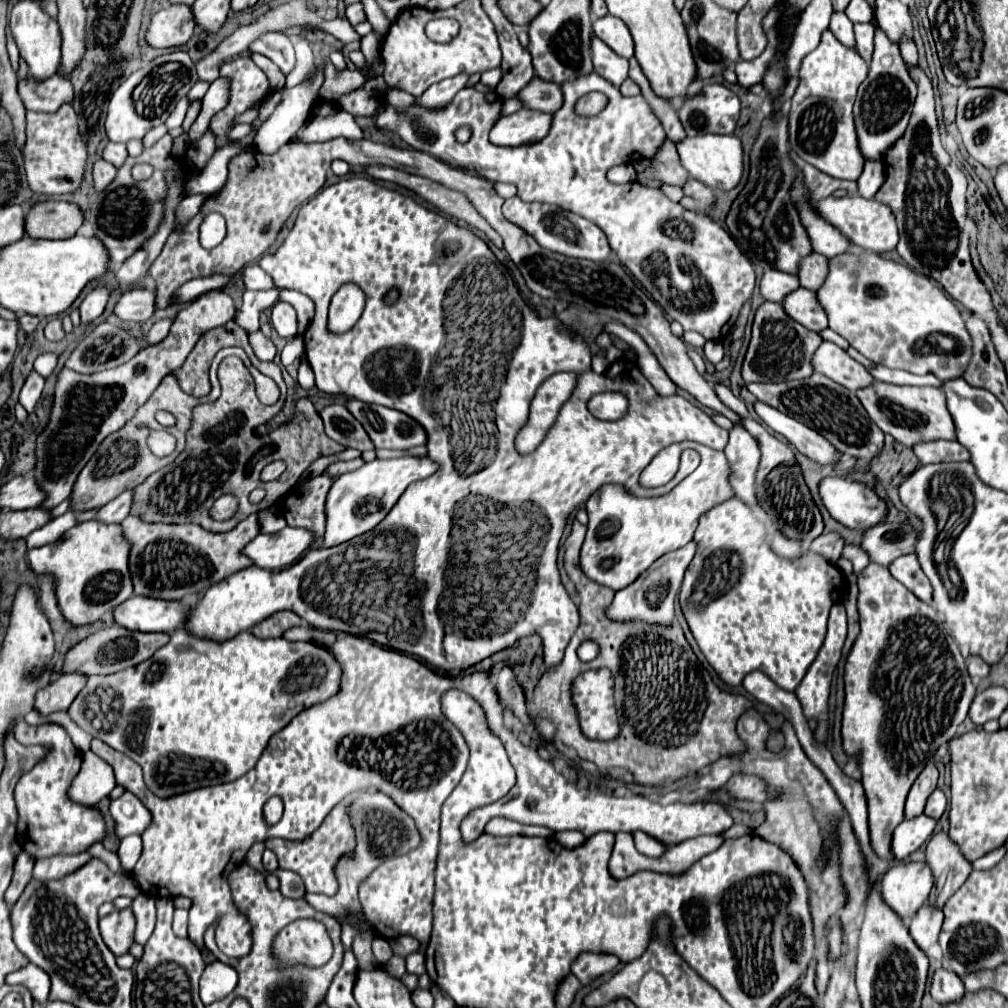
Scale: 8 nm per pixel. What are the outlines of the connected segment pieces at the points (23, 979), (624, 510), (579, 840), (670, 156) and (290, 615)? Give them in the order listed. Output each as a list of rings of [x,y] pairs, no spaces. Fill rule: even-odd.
[[[27,965],[27,967],[23,967],[23,969],[19,969],[19,971],[11,973],[11,975],[7,975],[7,983],[21,983],[21,985],[25,985],[31,991],[33,999],[39,1001],[39,1003],[45,1003],[49,999],[51,979],[37,965]]]
[[[691,441],[673,447],[695,449],[701,455],[701,463],[667,495],[657,499],[641,499],[631,495],[623,485],[603,485],[587,499],[585,509],[589,515],[589,523],[579,561],[583,573],[591,581],[613,591],[627,587],[655,559],[687,545],[693,539],[699,515],[733,495],[733,489],[727,483],[729,465],[723,451],[713,451],[701,443]]]
[[[561,831],[561,833],[555,835],[555,839],[559,843],[563,843],[565,847],[577,847],[577,845],[585,843],[585,839],[583,839],[583,835],[579,831]]]
[[[665,139],[659,147],[659,151],[651,157],[651,165],[637,175],[639,181],[645,179],[659,179],[669,185],[683,185],[689,179],[689,173],[681,169],[681,163],[677,163],[677,153],[675,153],[675,143],[671,139]]]
[[[279,611],[279,613],[267,617],[265,621],[261,621],[259,625],[255,625],[251,631],[255,637],[269,639],[269,637],[281,637],[287,629],[301,625],[301,623],[303,621],[293,611]]]

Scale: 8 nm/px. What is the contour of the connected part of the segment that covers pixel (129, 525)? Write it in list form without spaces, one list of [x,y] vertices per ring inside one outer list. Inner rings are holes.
[[[253,513],[227,533],[211,533],[199,525],[165,525],[145,523],[139,517],[129,515],[123,523],[125,537],[133,543],[131,549],[131,573],[135,595],[155,599],[181,599],[185,595],[197,595],[207,587],[213,587],[229,575],[247,569],[253,561],[243,553],[243,547],[261,533],[259,515]]]

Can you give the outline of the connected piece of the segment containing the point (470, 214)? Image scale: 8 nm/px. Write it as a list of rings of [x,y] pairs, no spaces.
[[[371,165],[367,167],[367,173],[373,177],[373,179],[381,179],[381,181],[391,181],[391,183],[397,183],[409,191],[415,191],[417,195],[421,195],[425,201],[433,203],[437,209],[441,209],[443,213],[451,215],[451,217],[457,217],[457,219],[463,219],[469,227],[481,231],[495,247],[503,245],[499,235],[491,229],[491,225],[475,211],[475,207],[467,201],[467,197],[463,197],[463,193],[457,193],[453,189],[447,189],[431,179],[425,179],[425,177],[415,177],[415,175],[409,175],[405,171],[399,171],[399,169],[391,169],[391,167],[383,167],[383,165]]]

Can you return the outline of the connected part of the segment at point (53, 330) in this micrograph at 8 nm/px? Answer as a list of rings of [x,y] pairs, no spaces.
[[[53,319],[53,321],[49,321],[49,323],[45,325],[45,337],[47,337],[49,341],[61,341],[61,339],[65,337],[65,333],[63,333],[63,329],[61,329],[61,319]]]

